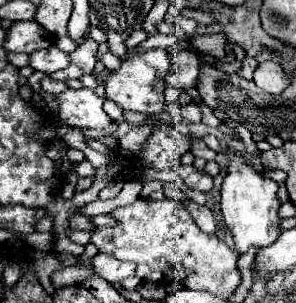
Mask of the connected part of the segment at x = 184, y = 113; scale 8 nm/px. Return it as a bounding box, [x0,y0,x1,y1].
[180,104,202,122]

